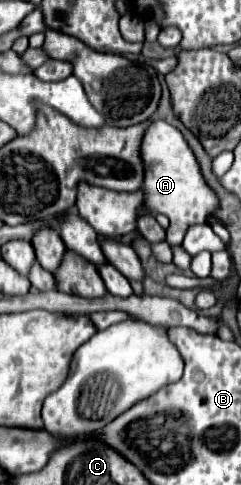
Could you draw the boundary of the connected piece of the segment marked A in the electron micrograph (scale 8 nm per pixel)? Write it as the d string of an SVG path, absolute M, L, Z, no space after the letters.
M152 119L146 127L146 137L142 137L142 161L146 165L142 183L142 205L148 213L162 213L170 219L170 227L166 229L166 243L180 245L190 225L204 223L208 217L214 215L218 199L202 179L198 161L184 141L182 133L162 119Z

